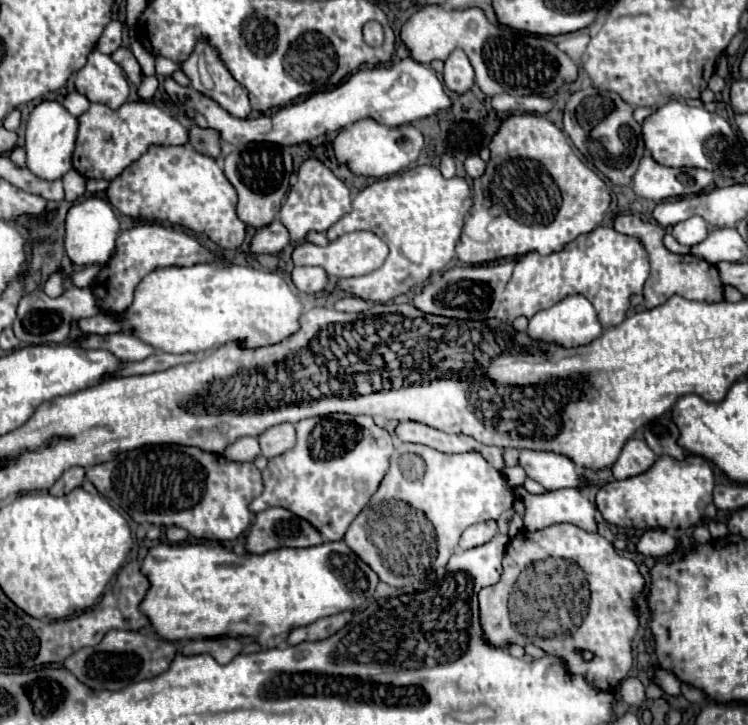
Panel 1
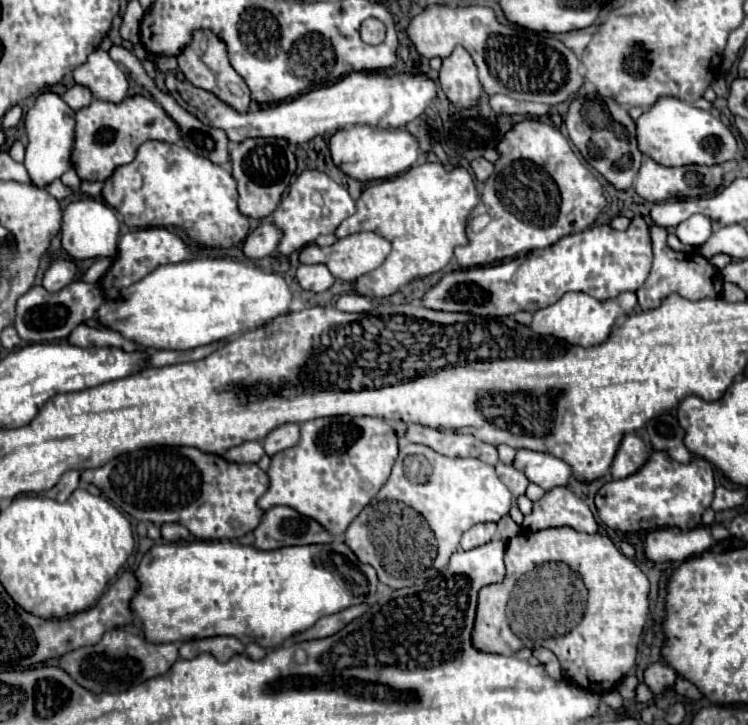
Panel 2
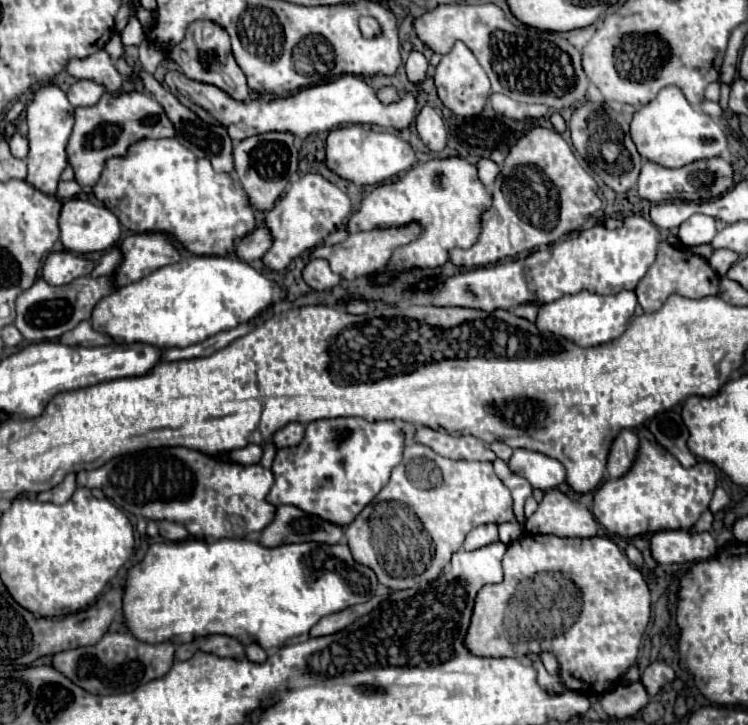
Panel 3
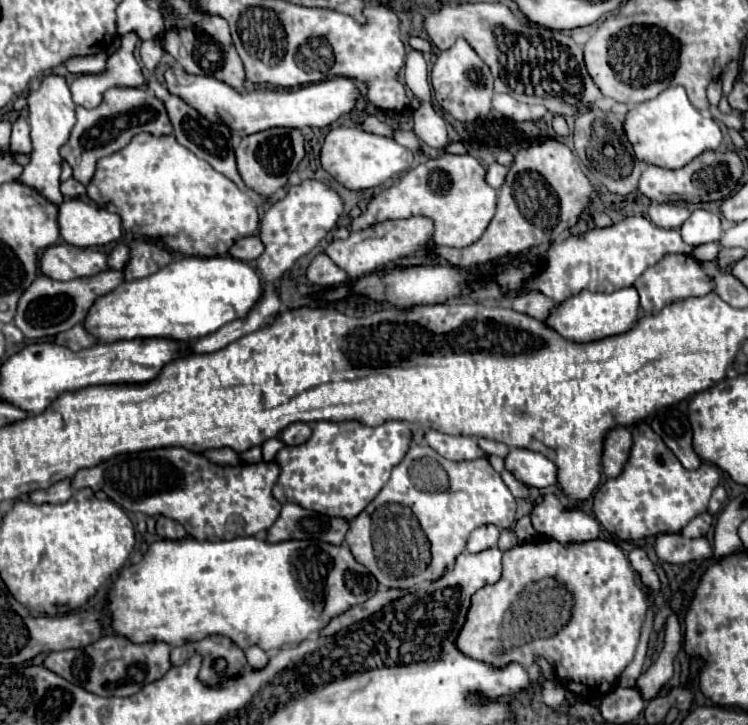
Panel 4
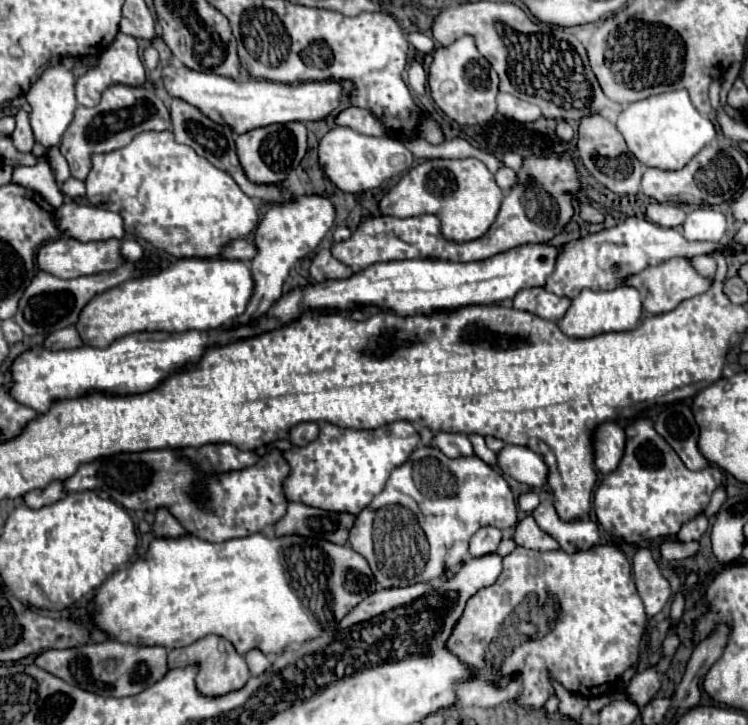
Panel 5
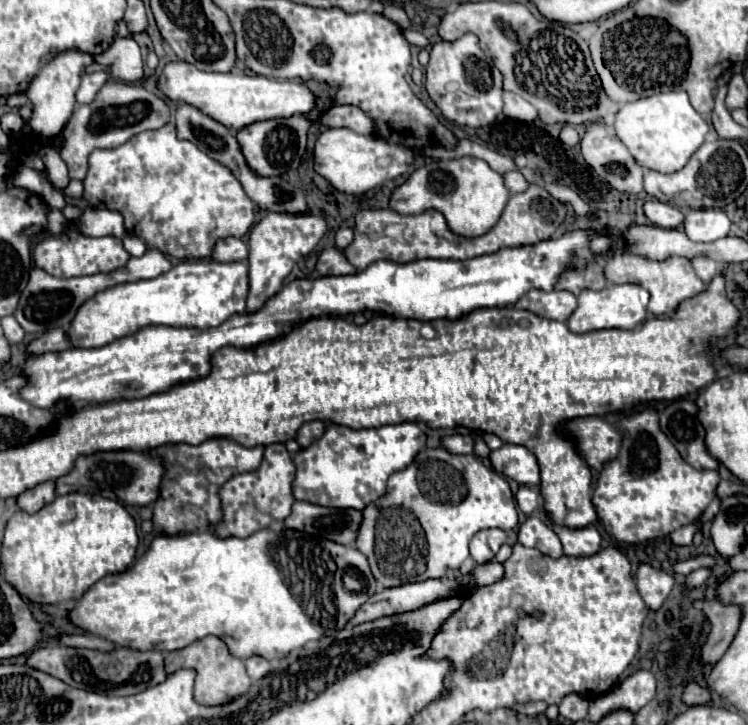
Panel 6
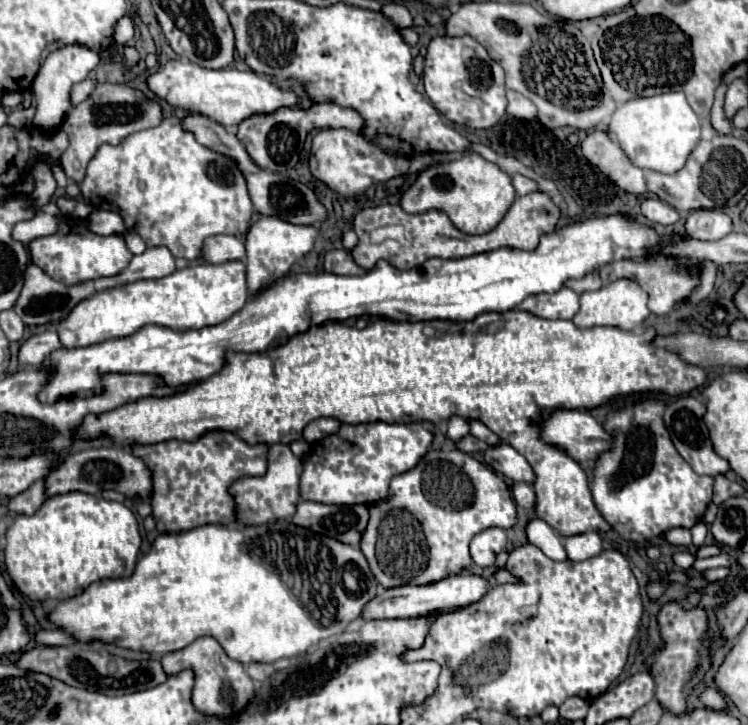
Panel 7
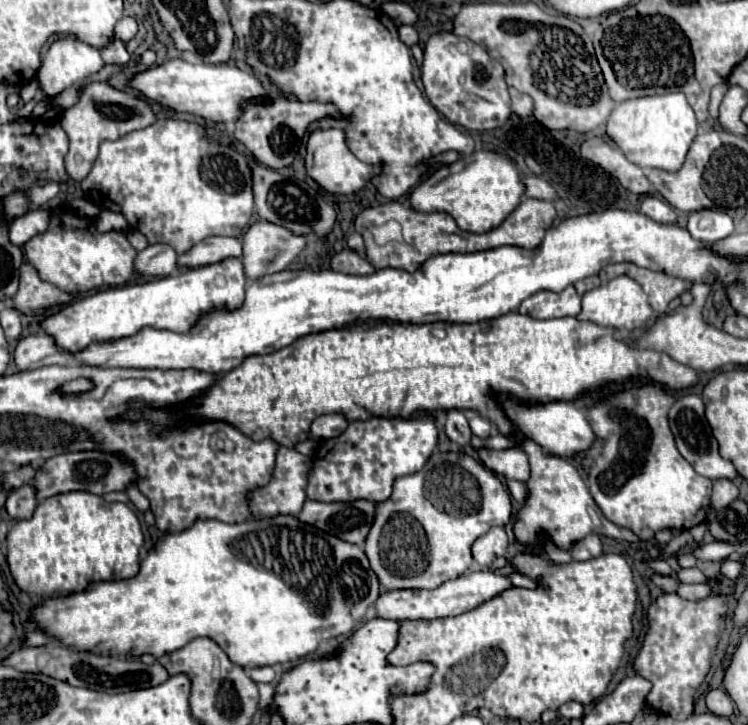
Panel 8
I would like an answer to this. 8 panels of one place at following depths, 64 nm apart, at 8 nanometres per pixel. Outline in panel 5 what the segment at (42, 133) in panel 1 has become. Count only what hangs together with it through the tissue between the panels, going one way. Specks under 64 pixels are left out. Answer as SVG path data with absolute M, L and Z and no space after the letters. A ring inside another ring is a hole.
M64 58L58 66L46 68L38 82L26 92L26 100L32 106L30 112L30 124L36 142L40 142L44 148L58 146L62 142L64 132L74 120L74 110L76 110L76 98L74 98L74 74L72 70L76 68L76 58ZM40 156L38 162L30 168L26 166L16 166L14 168L14 176L12 176L14 184L20 184L24 188L36 190L42 198L46 198L54 208L62 206L62 192L54 180L54 170L50 166L48 156Z

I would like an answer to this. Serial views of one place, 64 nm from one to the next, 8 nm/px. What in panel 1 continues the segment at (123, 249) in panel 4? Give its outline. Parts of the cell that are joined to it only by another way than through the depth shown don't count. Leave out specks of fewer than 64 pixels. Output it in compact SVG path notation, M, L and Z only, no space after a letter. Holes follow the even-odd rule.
M100 266L82 268L82 270L78 270L78 272L72 272L72 274L70 274L70 280L72 280L72 284L74 284L76 288L88 288L90 282L92 282L92 278L96 278L98 270L100 270Z

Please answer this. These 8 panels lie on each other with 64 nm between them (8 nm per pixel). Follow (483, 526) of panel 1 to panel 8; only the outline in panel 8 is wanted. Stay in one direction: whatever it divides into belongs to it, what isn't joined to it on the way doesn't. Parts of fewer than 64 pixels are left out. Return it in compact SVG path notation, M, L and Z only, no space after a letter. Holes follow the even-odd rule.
M490 528L484 536L480 536L472 544L472 556L480 566L488 568L496 556L506 554L506 548L508 548L508 536L504 528Z

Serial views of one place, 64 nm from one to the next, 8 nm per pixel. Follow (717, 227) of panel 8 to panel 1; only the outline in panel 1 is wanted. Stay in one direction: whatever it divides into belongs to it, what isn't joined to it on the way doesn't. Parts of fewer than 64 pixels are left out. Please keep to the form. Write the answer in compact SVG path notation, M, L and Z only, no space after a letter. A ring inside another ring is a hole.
M692 216L684 222L678 222L672 228L672 236L684 246L694 246L708 236L708 226L700 216Z

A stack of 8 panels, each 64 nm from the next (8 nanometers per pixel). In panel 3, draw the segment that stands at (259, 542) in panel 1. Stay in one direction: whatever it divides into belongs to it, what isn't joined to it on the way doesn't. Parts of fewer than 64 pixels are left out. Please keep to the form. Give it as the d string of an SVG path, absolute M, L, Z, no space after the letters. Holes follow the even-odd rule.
M278 506L272 522L260 532L260 544L274 548L298 542L338 544L344 536L340 526L298 510L296 506Z

